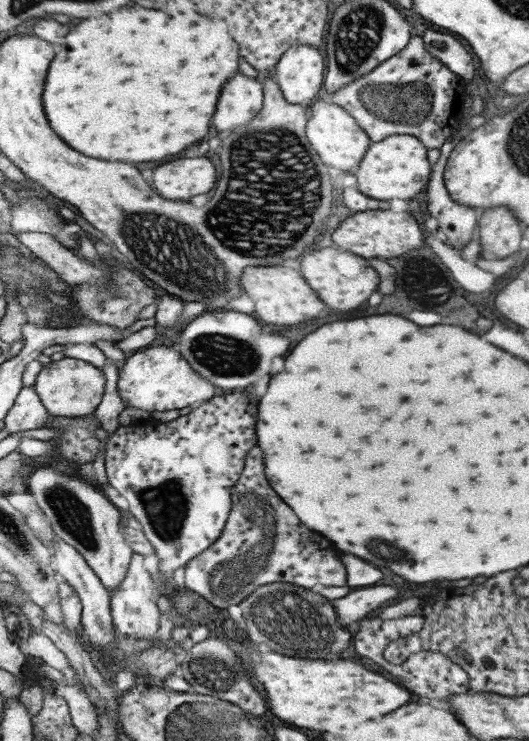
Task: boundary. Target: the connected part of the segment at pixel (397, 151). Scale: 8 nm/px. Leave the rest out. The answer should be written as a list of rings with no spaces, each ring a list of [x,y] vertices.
[[[393,134],[381,142],[372,142],[360,168],[353,173],[357,178],[356,186],[367,196],[381,200],[412,200],[427,188],[431,178],[432,164],[427,149],[421,139],[409,134]]]

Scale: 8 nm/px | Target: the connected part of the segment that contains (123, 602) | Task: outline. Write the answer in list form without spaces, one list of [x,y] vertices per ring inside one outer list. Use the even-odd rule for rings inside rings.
[[[135,554],[126,582],[115,593],[111,593],[111,612],[119,633],[129,635],[135,640],[147,638],[153,641],[159,636],[162,614],[157,604],[157,596],[160,585],[157,576],[149,574],[149,570],[145,568],[145,557]]]

